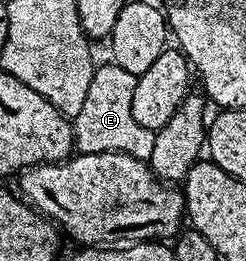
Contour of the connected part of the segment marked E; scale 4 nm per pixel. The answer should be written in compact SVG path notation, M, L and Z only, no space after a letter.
M114 60L96 65L93 80L89 80L89 92L81 112L73 120L75 150L80 154L97 152L121 152L134 158L150 160L153 156L155 131L141 128L133 116L133 88L137 75L125 72Z

